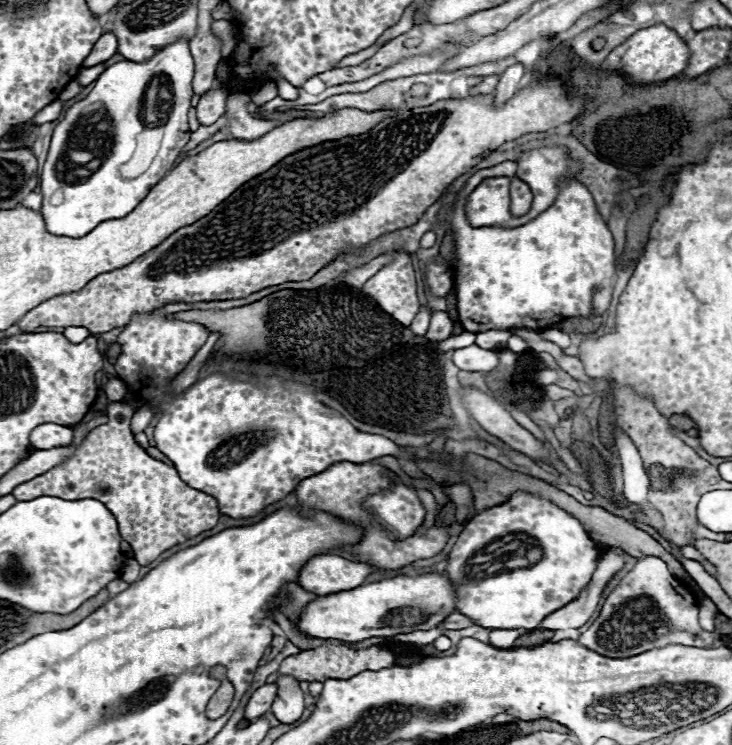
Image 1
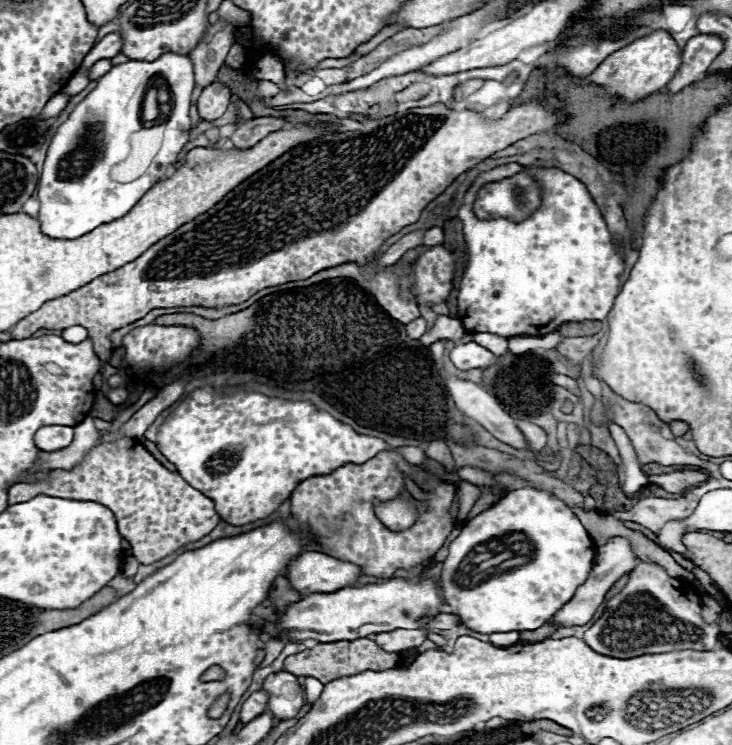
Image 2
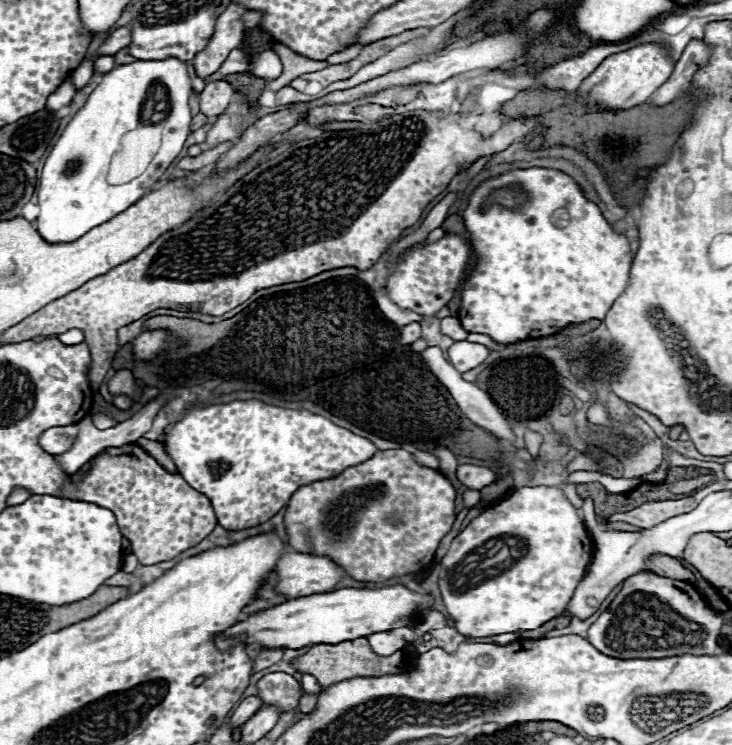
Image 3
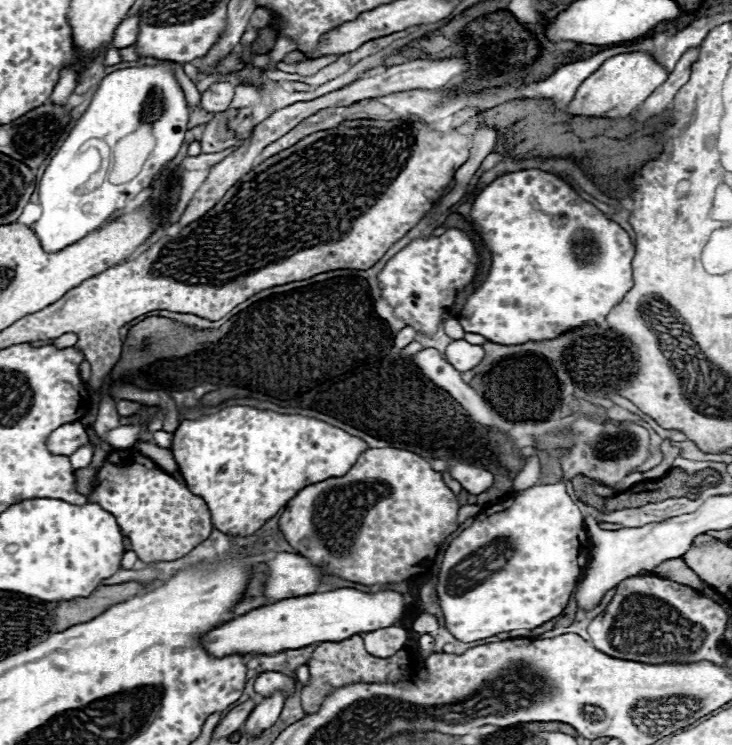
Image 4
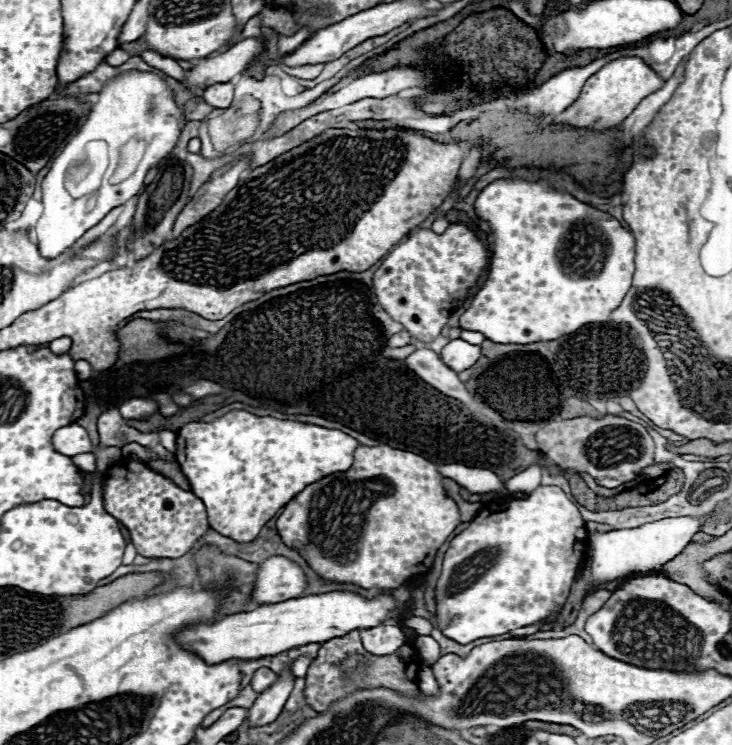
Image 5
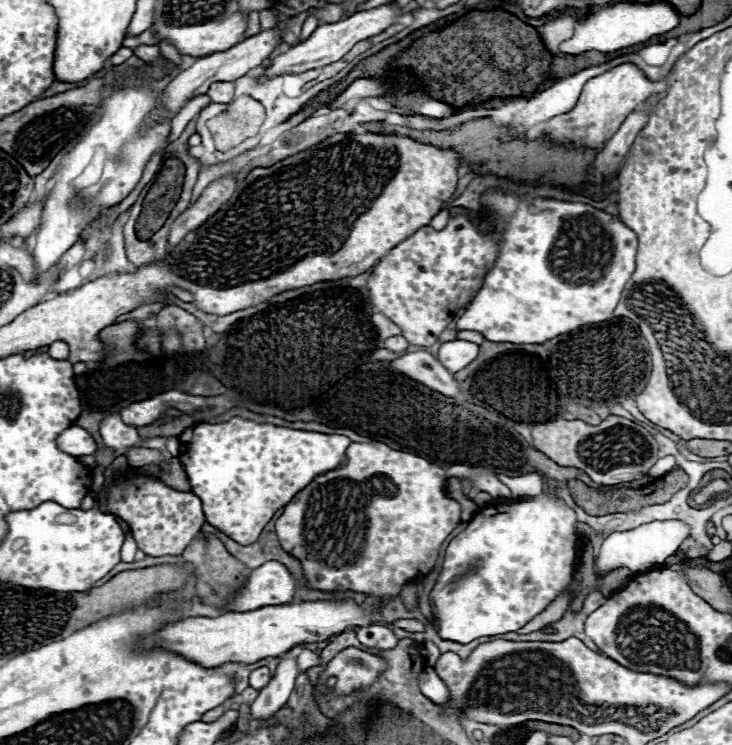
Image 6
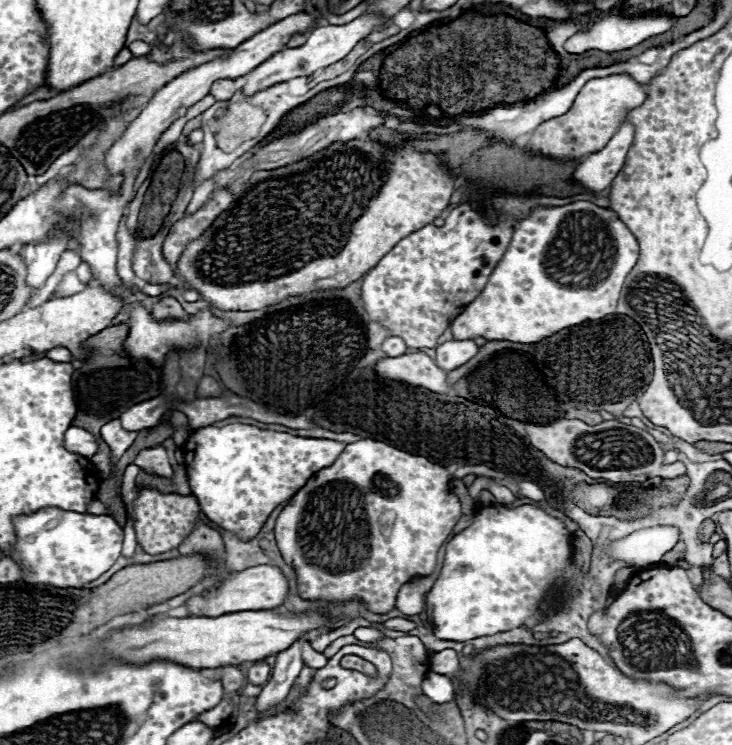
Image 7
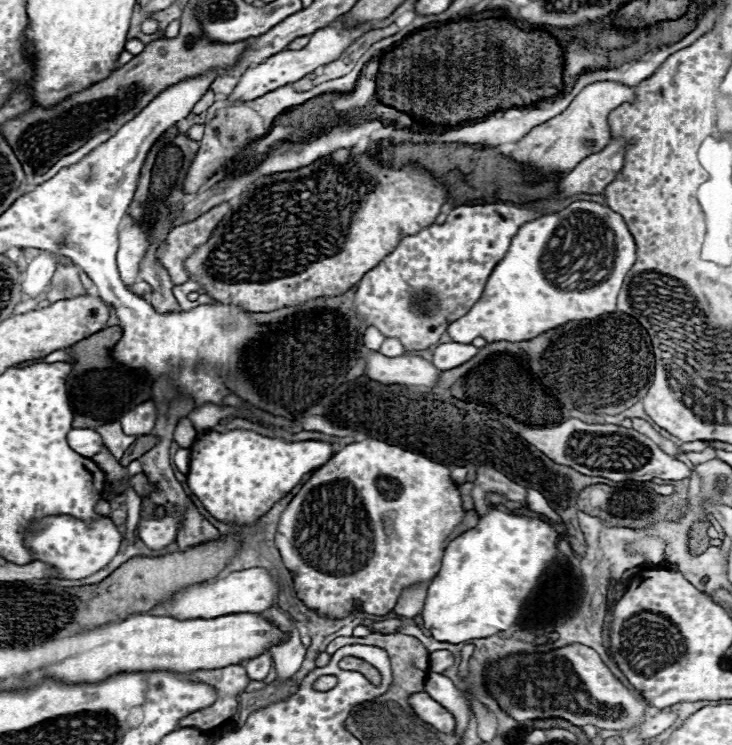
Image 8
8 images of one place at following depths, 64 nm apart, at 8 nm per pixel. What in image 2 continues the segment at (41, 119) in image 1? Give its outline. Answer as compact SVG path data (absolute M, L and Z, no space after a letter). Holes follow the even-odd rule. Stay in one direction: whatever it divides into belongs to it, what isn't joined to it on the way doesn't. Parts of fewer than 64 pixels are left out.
M56 94L56 96L52 96L52 100L48 100L48 104L44 106L44 110L42 110L40 118L42 118L42 120L48 120L48 118L58 116L58 114L66 108L68 100L70 100L70 98L68 98L68 96L64 96L64 94Z

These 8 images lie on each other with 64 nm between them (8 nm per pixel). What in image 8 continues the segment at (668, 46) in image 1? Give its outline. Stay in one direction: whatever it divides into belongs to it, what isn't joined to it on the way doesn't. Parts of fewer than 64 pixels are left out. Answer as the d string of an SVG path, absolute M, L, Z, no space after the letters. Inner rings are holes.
M600 80L590 86L586 86L564 110L560 116L536 126L528 136L524 136L518 144L518 148L510 154L514 160L534 166L540 174L564 174L576 168L584 156L590 156L592 152L600 152L604 144L612 138L608 116L614 108L626 102L636 102L636 92L632 86L626 86L622 82L614 80Z

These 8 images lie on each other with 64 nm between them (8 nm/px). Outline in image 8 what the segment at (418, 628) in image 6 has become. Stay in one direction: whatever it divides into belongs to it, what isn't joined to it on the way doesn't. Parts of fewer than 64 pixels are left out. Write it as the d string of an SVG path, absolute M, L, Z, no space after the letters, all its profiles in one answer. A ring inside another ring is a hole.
M388 618L388 620L382 620L382 622L374 622L370 626L372 632L378 632L378 634L392 634L396 630L400 630L404 626L404 622L400 618Z

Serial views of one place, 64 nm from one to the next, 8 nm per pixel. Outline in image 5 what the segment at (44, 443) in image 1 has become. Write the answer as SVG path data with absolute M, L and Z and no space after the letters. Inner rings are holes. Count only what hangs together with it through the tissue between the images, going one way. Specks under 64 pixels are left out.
M68 424L64 428L58 428L52 436L52 446L56 452L66 454L66 456L76 456L76 452L90 452L92 444L88 438L88 432L74 424Z

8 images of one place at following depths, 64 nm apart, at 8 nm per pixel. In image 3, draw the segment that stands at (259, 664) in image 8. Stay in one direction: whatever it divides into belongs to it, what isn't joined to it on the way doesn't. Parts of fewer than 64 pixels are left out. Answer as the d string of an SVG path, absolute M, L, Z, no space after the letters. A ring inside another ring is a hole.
M286 672L266 674L258 682L258 696L264 700L264 704L274 706L280 712L296 710L302 694L304 694L304 690L302 690L300 682Z

